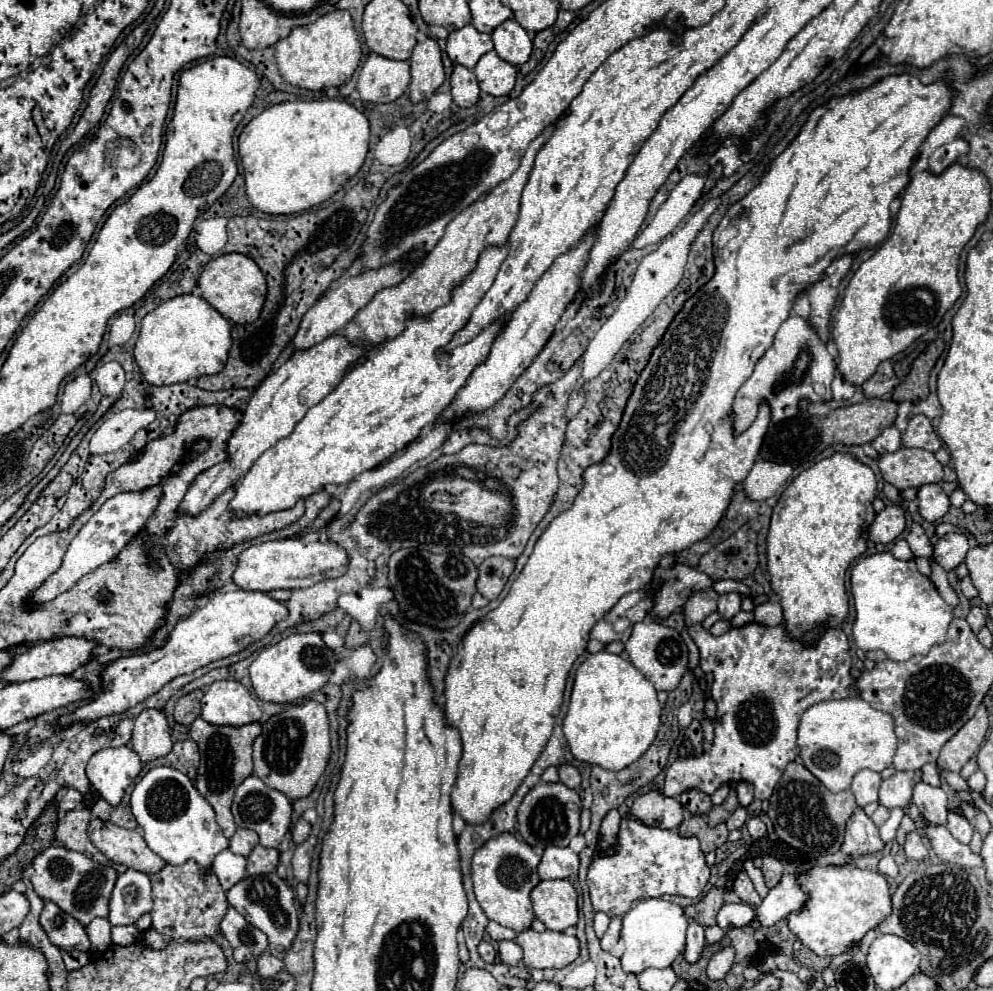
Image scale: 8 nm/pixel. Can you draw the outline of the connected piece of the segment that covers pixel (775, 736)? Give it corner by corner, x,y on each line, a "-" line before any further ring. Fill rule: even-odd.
750,622
742,628
730,628
722,636
712,636
706,628
702,628
702,624
694,624
688,630
688,634
692,636
694,644
700,650
700,668
708,670
714,676
710,694
718,706
716,720
714,720
716,738
712,748
700,754
698,758
676,760
666,770
666,782
662,792
670,796
678,796
686,788
700,788
700,790
706,790
706,794
714,794
714,790
722,784
748,782
754,786
754,798
768,800
786,764
798,756
796,730
806,708
824,700
856,696
854,678
850,676
852,658
850,658
848,638
840,628
826,628
826,632
822,634
822,638
818,638
818,642
798,642
788,636
782,624
770,628
758,622
-
822,656
830,656
834,660
832,670
838,670
838,672
822,674
820,670

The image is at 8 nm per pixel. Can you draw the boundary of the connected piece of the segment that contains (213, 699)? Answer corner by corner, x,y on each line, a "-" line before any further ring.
236,680
214,682
202,698
202,718
214,726
244,726
258,722
260,716
254,694

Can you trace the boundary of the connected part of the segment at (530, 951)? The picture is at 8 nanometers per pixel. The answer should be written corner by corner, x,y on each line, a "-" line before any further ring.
524,930
518,934
516,944
524,950
522,962
528,968
564,968
578,958
580,944
576,936
566,936
562,932
536,932

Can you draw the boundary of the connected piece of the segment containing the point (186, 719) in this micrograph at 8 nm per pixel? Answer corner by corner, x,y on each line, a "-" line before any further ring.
194,690
194,692
182,696
176,702
176,706
174,706
174,720
178,724
188,726
188,724
192,724
200,716
200,696
202,696
202,692

